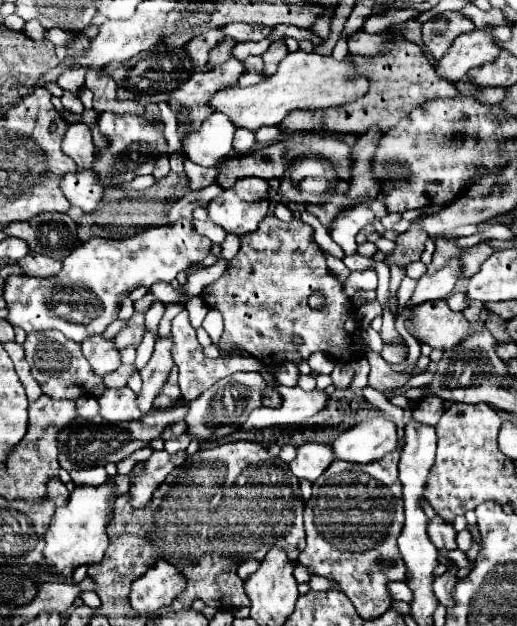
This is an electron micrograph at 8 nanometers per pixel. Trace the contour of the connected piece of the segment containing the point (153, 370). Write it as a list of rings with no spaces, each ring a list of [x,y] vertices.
[[[159,338],[155,342],[155,352],[149,364],[139,372],[143,380],[143,388],[141,392],[137,392],[137,406],[139,410],[143,410],[143,414],[153,408],[153,398],[159,394],[159,390],[163,388],[169,376],[169,370],[173,368],[171,346],[173,346],[171,338]]]

